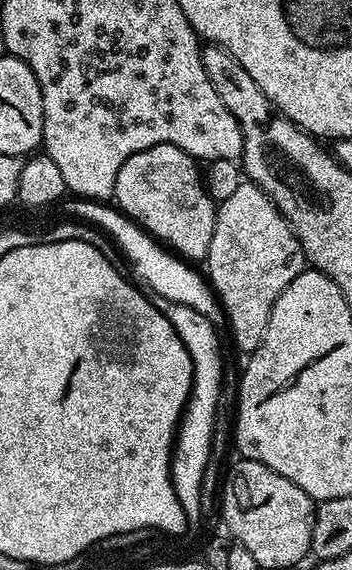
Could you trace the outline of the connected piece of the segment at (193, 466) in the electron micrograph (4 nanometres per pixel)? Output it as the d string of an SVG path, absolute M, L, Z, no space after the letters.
M154 295L153 300L156 309L160 309L160 313L172 321L180 341L184 341L188 349L188 357L192 357L194 380L186 408L178 420L174 450L170 452L170 480L176 497L180 497L187 524L194 525L204 519L200 509L200 485L204 481L204 469L208 469L208 461L212 458L213 451L210 450L214 447L214 418L218 415L218 398L222 395L222 347L218 344L220 331L196 309L176 304L160 295Z

